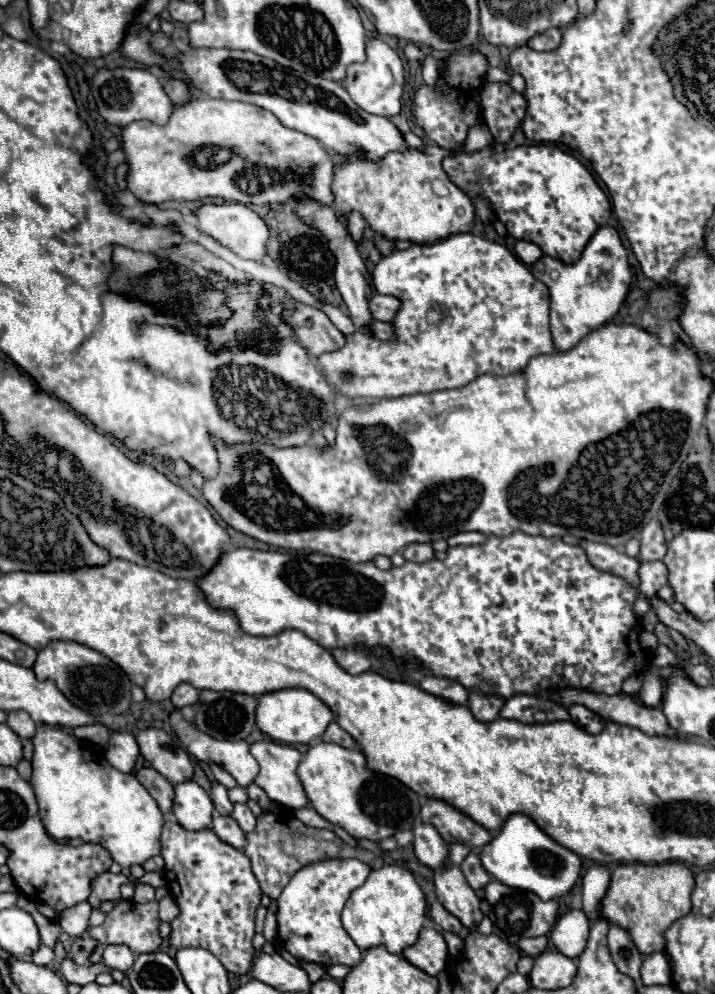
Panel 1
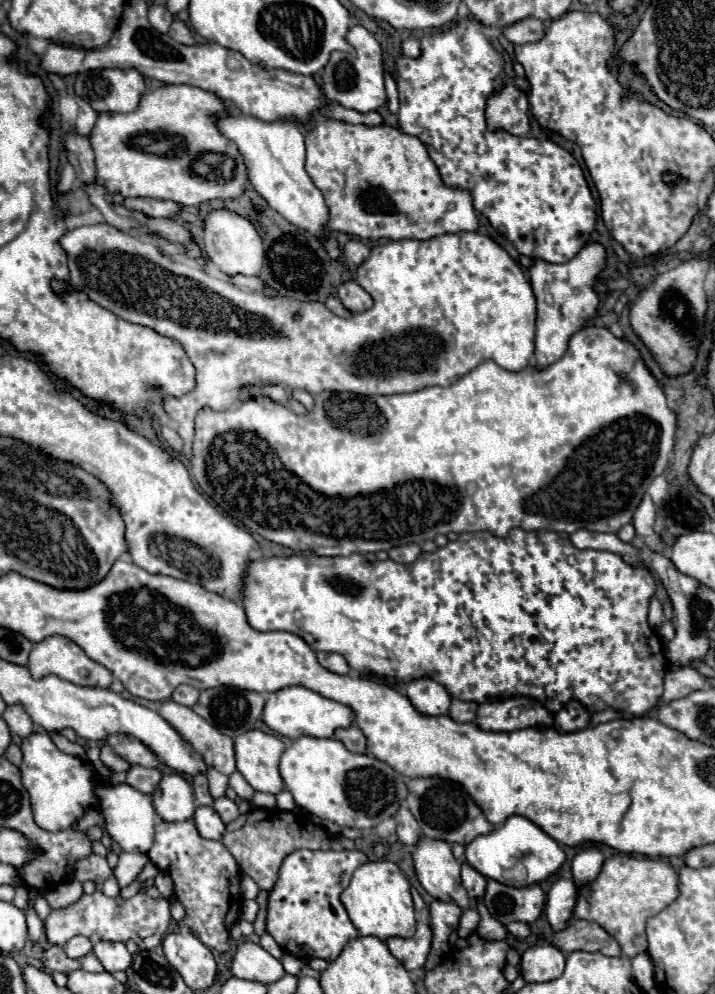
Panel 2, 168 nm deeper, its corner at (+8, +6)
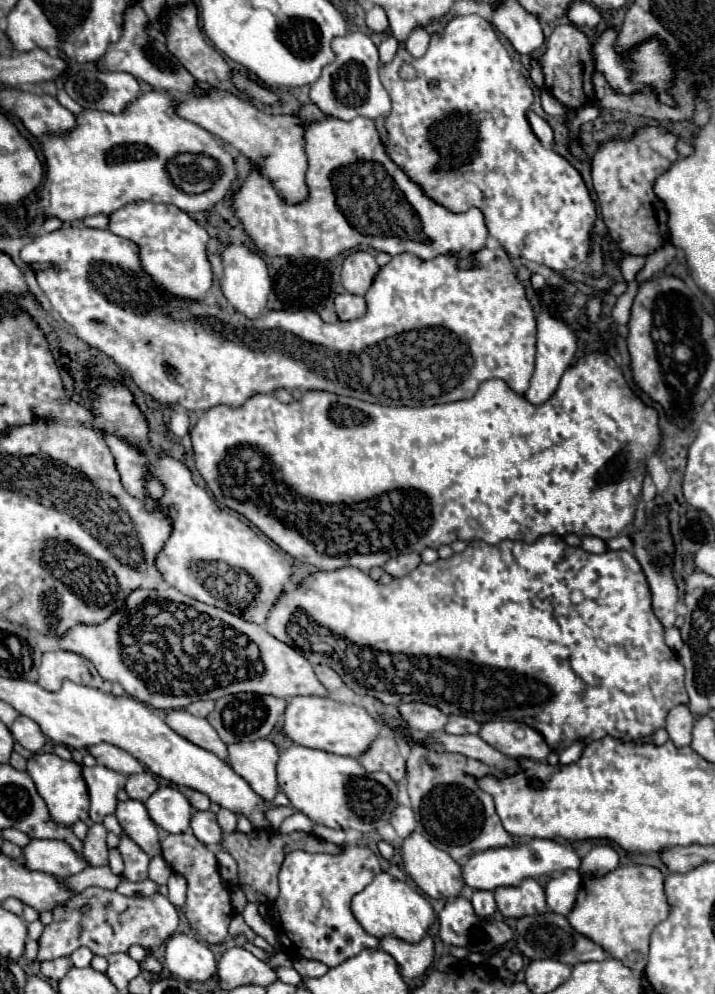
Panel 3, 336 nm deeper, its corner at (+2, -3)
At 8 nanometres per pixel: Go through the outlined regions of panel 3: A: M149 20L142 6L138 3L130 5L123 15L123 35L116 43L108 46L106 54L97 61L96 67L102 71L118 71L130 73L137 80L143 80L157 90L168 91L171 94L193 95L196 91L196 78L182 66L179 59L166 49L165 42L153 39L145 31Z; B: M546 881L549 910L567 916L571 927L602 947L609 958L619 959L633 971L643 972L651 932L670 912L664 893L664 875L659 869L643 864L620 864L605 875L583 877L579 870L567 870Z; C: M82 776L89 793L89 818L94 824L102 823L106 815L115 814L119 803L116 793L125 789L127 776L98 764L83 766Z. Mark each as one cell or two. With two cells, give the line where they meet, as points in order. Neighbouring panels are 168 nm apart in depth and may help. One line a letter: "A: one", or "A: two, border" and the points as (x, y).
A: one
B: two, border (584, 877), (578, 887), (575, 901), (567, 916)
C: one

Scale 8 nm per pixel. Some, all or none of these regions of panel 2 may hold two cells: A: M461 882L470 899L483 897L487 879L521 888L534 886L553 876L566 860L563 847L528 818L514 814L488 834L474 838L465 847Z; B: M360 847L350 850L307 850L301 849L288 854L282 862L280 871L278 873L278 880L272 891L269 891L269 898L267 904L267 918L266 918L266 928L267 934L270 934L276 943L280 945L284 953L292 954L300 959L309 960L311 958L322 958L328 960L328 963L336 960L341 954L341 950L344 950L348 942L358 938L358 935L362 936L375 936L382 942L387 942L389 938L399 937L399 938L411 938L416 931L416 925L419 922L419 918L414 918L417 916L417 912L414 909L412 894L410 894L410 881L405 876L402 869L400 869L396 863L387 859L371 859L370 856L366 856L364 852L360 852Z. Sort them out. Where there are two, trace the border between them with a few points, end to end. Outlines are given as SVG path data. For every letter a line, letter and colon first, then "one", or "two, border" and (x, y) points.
A: two, border (464, 860), (476, 869), (487, 878)
B: two, border (370, 859), (362, 863), (353, 872), (349, 883), (339, 896), (349, 920), (359, 934)

